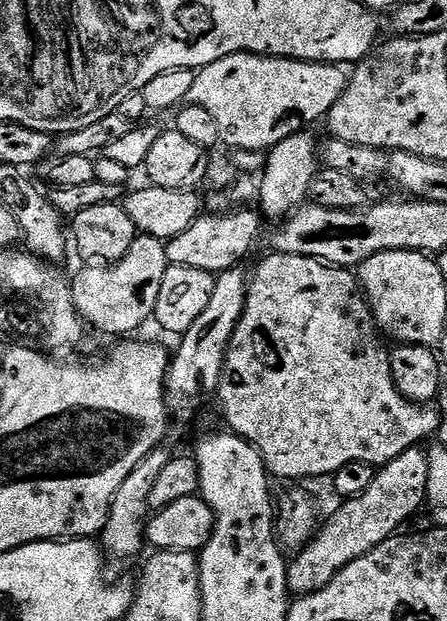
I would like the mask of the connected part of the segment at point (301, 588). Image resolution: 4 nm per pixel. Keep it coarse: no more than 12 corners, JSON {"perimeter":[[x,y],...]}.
{"perimeter":[[422,445],[340,501],[287,568],[288,591],[317,593],[424,509]]}

